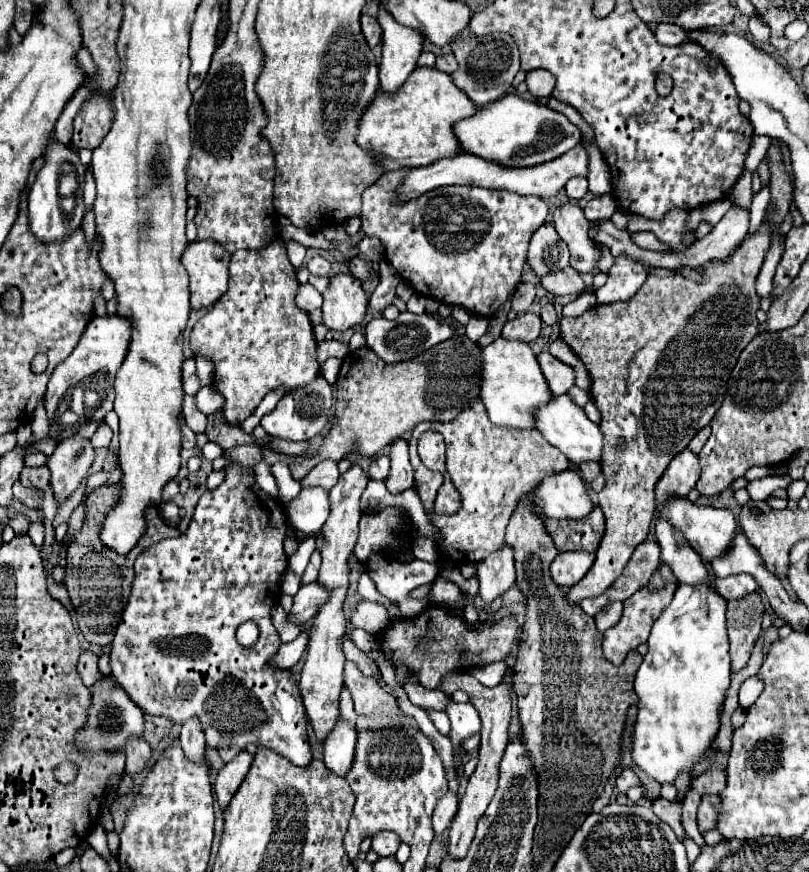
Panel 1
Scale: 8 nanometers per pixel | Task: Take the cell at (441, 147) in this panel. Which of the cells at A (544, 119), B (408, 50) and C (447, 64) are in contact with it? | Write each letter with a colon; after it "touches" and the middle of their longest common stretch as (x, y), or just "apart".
A: touches (459, 121)
B: touches (401, 85)
C: touches (442, 71)

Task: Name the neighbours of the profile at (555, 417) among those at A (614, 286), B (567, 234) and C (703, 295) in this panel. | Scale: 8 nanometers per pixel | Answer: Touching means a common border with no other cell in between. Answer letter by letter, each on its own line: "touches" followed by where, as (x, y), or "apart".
A: apart
B: apart
C: touches (604, 442)

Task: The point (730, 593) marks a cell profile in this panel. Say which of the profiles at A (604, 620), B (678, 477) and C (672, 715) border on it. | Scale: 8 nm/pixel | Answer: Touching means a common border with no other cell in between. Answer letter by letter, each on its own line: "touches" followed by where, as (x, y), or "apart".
A: apart
B: apart
C: touches (720, 593)

